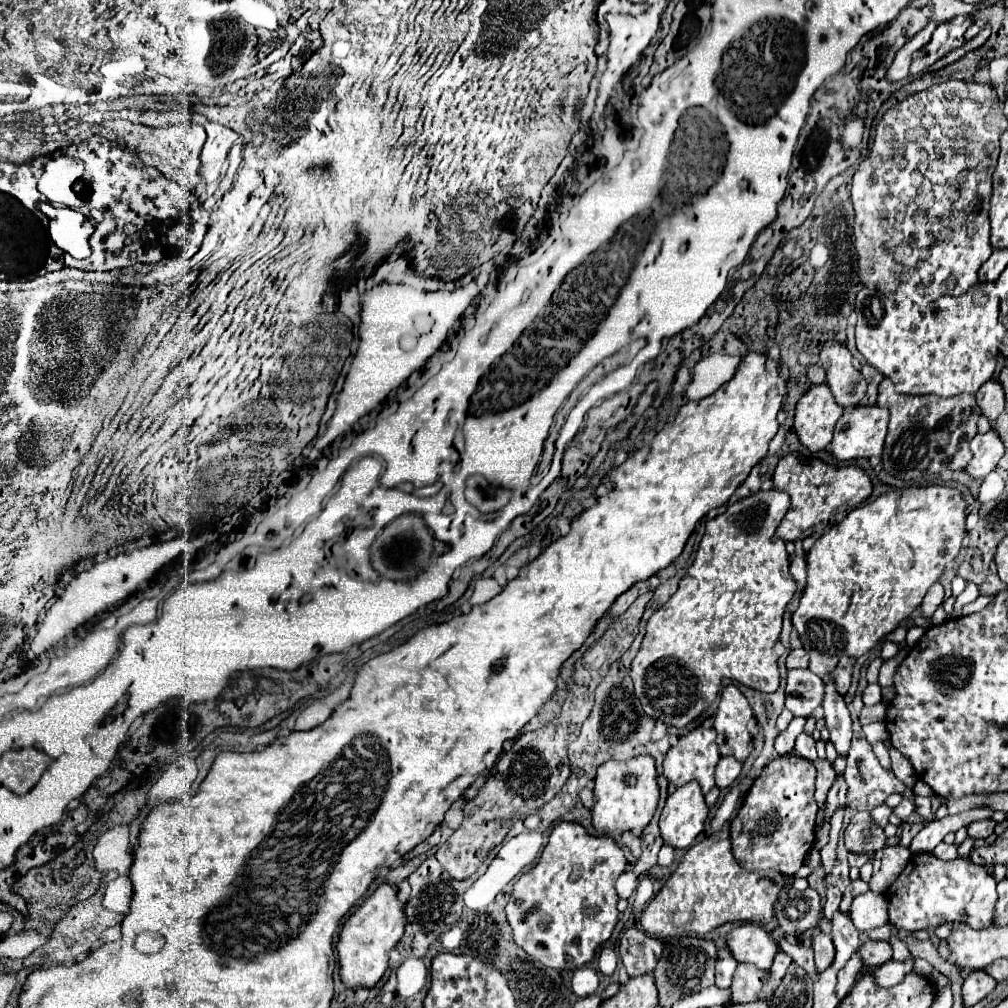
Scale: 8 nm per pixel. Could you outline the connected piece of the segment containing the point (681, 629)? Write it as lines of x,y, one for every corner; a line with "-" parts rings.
760,490
706,522
694,564
680,580
678,592
650,616
642,648
632,662
630,676
634,680
634,694
650,718
666,726
684,728
716,700
724,680
740,682
760,692
774,692
778,688
778,656
772,648
778,642
782,616
796,592
796,582
788,570
790,556
786,544
780,540
772,542
772,536
788,508
790,498
780,490

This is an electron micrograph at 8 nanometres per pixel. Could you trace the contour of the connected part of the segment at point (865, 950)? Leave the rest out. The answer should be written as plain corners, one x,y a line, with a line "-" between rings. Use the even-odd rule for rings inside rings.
868,940
866,944
860,946
860,954
862,954
866,968
878,968
892,958
892,946
882,940
878,940
878,942

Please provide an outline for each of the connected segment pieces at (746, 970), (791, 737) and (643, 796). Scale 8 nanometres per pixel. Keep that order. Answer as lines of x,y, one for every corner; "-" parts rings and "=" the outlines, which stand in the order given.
740,964
734,972
734,980
730,984
730,1002
732,1004
742,1004
742,1002
754,1002
764,980
766,980
764,970
758,970
756,966
746,966
=
794,718
790,722
790,726
776,738
776,754
778,756
786,756
794,752
794,740
798,738
798,734
802,734
802,728
806,724
806,718
=
638,756
624,762
610,760
598,768
594,786
592,826
596,832
626,832
644,830
658,808
656,766
652,756

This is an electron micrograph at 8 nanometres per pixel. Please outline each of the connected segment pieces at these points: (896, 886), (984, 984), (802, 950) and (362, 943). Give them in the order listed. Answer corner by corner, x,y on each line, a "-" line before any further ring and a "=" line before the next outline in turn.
932,854
912,856
886,894
890,900
890,924
906,932
936,928
946,922
962,922
976,930
988,928
992,924
992,912
998,898
996,882
986,868
974,864
970,858
944,862
=
984,970
970,972
968,978
964,978
964,984
962,984
962,1004
974,1006
982,998
986,998
994,988
996,988
996,980
990,978
=
778,936
778,946
786,952
786,954
790,954
792,956
792,960
800,966
800,968
804,968
808,974
816,974
816,968
814,968
814,952
812,952
812,948
810,946
804,946
804,944
788,944
786,940
784,940
784,936
=
380,884
378,890
374,890
364,904
360,904
354,914
344,922
336,952
338,952
338,966
340,966
340,978
342,984
350,990
356,988
374,988
374,984
380,982
384,972
388,970
388,952
398,944
398,940
404,934
406,918
404,918
404,906
398,900
396,888
390,884

